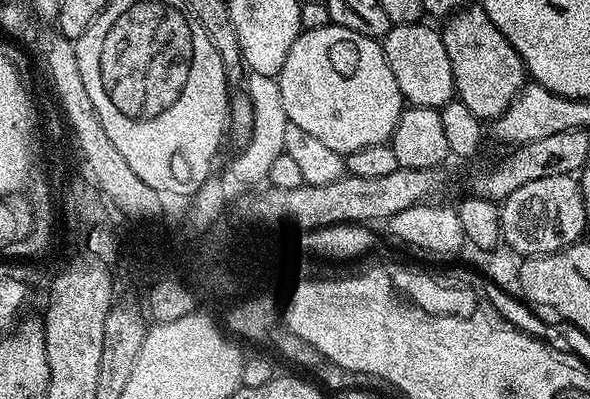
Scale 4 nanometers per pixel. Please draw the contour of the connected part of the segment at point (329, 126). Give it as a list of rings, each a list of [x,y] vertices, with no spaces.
[[[331,24],[305,30],[296,37],[294,44],[290,44],[290,52],[286,52],[286,64],[282,64],[278,83],[289,123],[310,132],[310,136],[322,140],[326,148],[334,148],[334,152],[342,156],[370,144],[387,143],[398,124],[400,113],[406,108],[398,80],[394,80],[394,72],[390,72],[390,64],[386,64],[383,45],[375,38]]]

